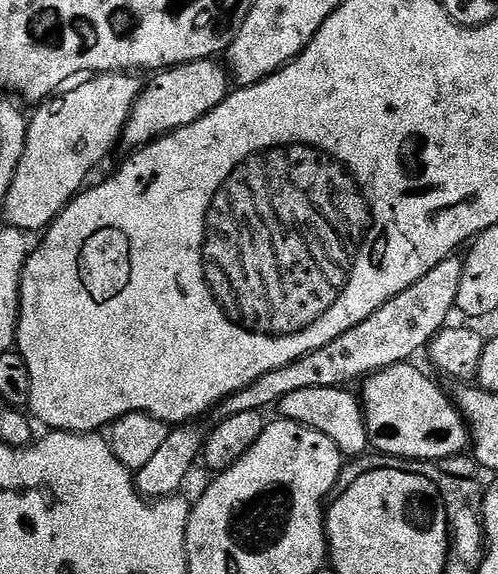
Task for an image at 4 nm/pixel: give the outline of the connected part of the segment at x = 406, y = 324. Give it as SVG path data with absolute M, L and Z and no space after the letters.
M452 257L441 261L441 265L429 269L421 281L409 285L409 289L397 293L397 297L381 305L377 313L365 317L361 325L353 325L349 333L341 333L337 341L329 341L329 345L321 345L321 349L297 361L289 361L289 365L281 365L281 369L273 369L263 377L257 377L253 385L224 399L217 408L218 418L224 420L237 417L237 413L250 411L266 412L267 407L274 408L282 399L289 397L289 393L297 393L300 389L347 387L354 379L362 381L374 371L414 360L414 355L419 350L422 352L435 335L448 326L447 318L451 311L453 315L456 310L462 268L462 258Z

